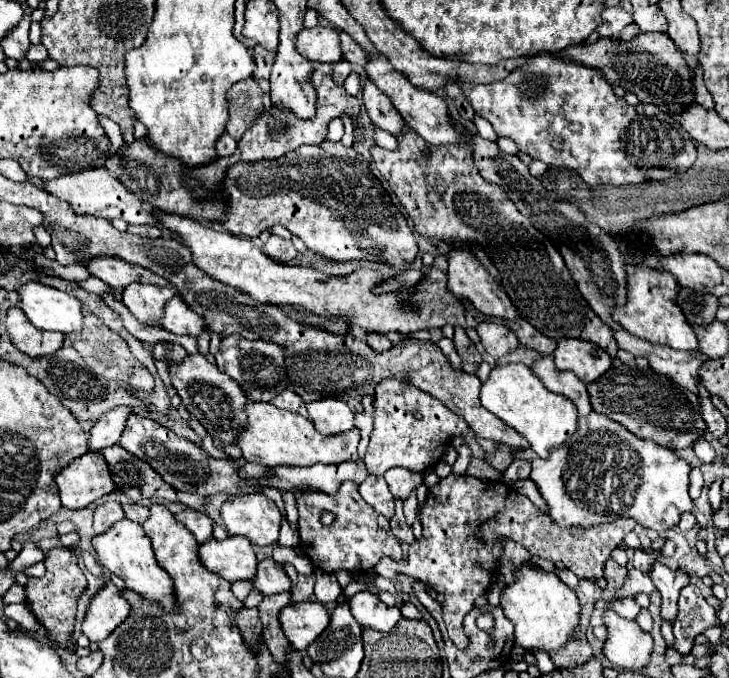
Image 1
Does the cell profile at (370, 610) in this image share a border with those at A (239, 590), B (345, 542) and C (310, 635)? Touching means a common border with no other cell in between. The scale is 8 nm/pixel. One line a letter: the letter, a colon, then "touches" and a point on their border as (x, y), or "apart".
A: apart
B: apart
C: apart

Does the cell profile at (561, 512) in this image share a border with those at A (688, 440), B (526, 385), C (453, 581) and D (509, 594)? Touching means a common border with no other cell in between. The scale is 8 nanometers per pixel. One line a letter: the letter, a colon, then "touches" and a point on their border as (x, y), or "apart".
A: touches (632, 432)
B: touches (558, 446)
C: touches (590, 525)
D: apart

